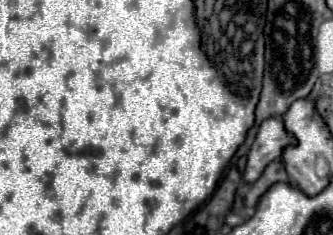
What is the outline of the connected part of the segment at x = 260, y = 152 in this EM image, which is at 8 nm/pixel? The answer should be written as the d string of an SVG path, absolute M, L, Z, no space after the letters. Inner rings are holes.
M270 118L264 120L258 128L256 140L248 152L248 160L246 160L246 168L244 168L244 182L252 184L254 180L260 178L260 174L264 172L264 168L274 160L282 156L282 148L288 144L296 144L294 136L290 136L284 130L282 120Z

